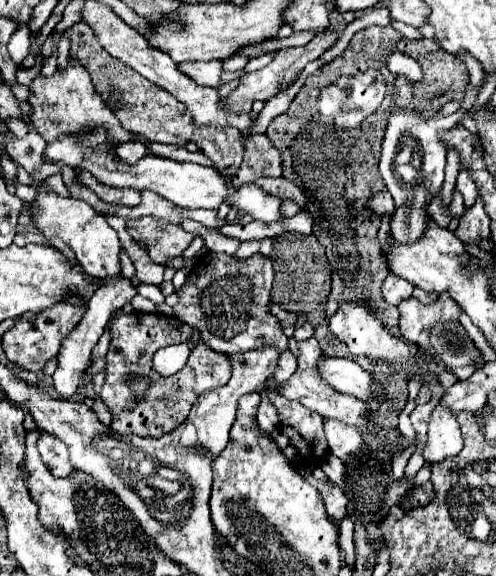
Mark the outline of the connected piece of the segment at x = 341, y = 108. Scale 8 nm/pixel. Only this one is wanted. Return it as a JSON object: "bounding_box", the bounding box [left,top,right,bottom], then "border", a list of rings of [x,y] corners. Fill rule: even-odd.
{"bounding_box":[265,26,469,334],"border":[[[369,26],[369,28],[365,28],[365,30],[361,30],[361,32],[357,32],[357,34],[355,34],[355,36],[351,38],[351,42],[347,44],[347,48],[343,50],[343,54],[341,54],[341,56],[337,56],[337,58],[335,58],[333,62],[329,62],[329,64],[325,64],[325,66],[323,66],[323,68],[319,68],[319,70],[317,70],[317,72],[315,72],[313,76],[309,76],[309,78],[307,78],[307,82],[305,82],[305,86],[303,86],[303,88],[299,90],[299,94],[297,94],[297,96],[295,96],[295,100],[291,102],[291,106],[289,106],[289,110],[287,110],[285,114],[279,114],[277,118],[273,118],[273,120],[271,120],[271,124],[267,126],[267,132],[265,132],[265,134],[267,134],[267,138],[269,138],[269,140],[271,140],[271,142],[273,142],[275,146],[277,146],[277,150],[281,152],[281,158],[283,158],[283,164],[281,164],[281,168],[283,168],[283,176],[285,176],[287,180],[293,180],[293,182],[295,182],[295,184],[297,184],[297,186],[299,186],[299,188],[303,190],[303,194],[307,194],[307,206],[305,206],[305,210],[307,210],[307,212],[309,212],[309,214],[313,216],[313,222],[315,222],[315,226],[313,226],[313,234],[315,234],[315,238],[319,240],[319,244],[321,244],[321,246],[325,248],[325,254],[327,254],[327,260],[329,260],[329,264],[331,264],[331,270],[333,270],[333,288],[331,288],[331,294],[329,294],[329,302],[327,302],[327,316],[331,316],[331,314],[333,314],[333,312],[337,310],[337,306],[339,306],[339,302],[341,302],[343,298],[367,298],[367,302],[371,302],[371,308],[375,308],[375,310],[379,312],[379,316],[383,318],[383,322],[385,322],[385,326],[387,326],[387,328],[389,328],[389,330],[393,332],[393,334],[399,334],[399,328],[397,328],[397,324],[399,324],[399,312],[397,312],[397,308],[393,308],[391,304],[387,304],[387,302],[383,302],[383,296],[381,296],[381,286],[383,286],[383,280],[385,280],[385,278],[387,278],[387,274],[389,274],[389,270],[387,270],[387,264],[383,262],[383,254],[381,254],[381,246],[379,246],[379,240],[377,240],[377,230],[379,230],[379,226],[381,226],[381,216],[379,216],[379,214],[375,214],[375,212],[371,212],[371,210],[367,208],[367,202],[371,200],[371,196],[373,196],[373,194],[377,194],[377,192],[383,192],[383,190],[385,190],[385,184],[383,184],[383,178],[381,178],[381,174],[379,174],[379,154],[381,154],[381,140],[383,140],[383,130],[385,130],[385,122],[387,122],[387,114],[389,114],[389,110],[391,110],[391,82],[395,80],[395,74],[391,74],[391,72],[389,72],[389,70],[385,68],[385,58],[387,58],[387,56],[391,54],[391,52],[403,52],[403,54],[407,54],[407,56],[411,56],[411,58],[417,58],[417,62],[419,62],[419,66],[423,68],[423,72],[425,72],[425,76],[423,76],[423,80],[421,80],[421,82],[417,82],[417,84],[415,84],[415,106],[419,106],[419,110],[423,110],[423,114],[427,114],[427,116],[435,116],[435,114],[437,114],[437,112],[439,112],[439,110],[441,110],[441,108],[443,108],[443,106],[445,106],[447,102],[451,102],[451,100],[463,100],[463,98],[465,98],[465,92],[467,92],[467,88],[469,88],[469,72],[467,72],[467,66],[465,66],[465,62],[463,62],[463,60],[459,60],[457,56],[453,56],[453,54],[447,54],[447,52],[445,52],[445,50],[443,50],[443,48],[441,48],[441,46],[437,44],[437,40],[427,40],[427,38],[423,38],[423,40],[409,40],[409,38],[405,38],[405,36],[401,36],[401,34],[399,34],[399,32],[397,32],[397,30],[393,28],[393,26],[387,26],[387,28],[381,28],[381,26]],[[365,76],[373,76],[373,82],[365,82],[365,86],[357,86],[357,84],[361,82],[361,78],[363,78],[363,80],[369,80],[369,78],[365,78]],[[337,80],[339,80],[341,84],[345,84],[345,80],[349,80],[349,86],[347,86],[347,90],[345,90],[345,86],[339,86],[339,90],[337,90],[337,86],[333,86],[333,84],[337,84]],[[329,86],[333,86],[333,88],[335,88],[335,90],[333,90],[333,92],[335,92],[335,98],[329,98]]]}

